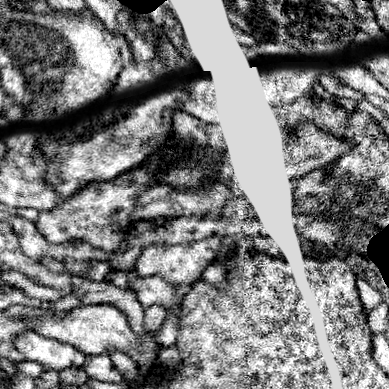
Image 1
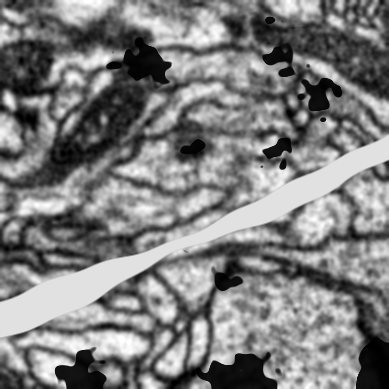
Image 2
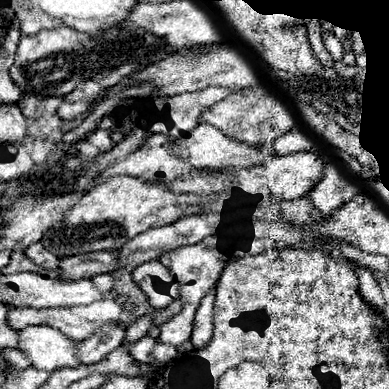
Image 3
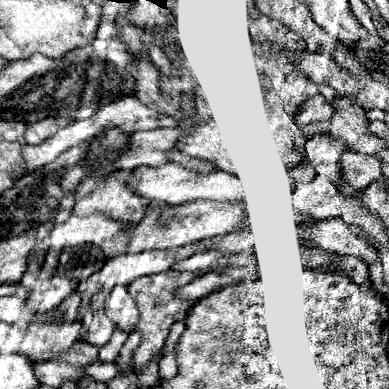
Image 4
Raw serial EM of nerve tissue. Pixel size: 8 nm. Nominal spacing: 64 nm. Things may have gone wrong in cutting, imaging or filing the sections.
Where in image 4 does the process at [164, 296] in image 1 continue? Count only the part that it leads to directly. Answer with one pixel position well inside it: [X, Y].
[119, 305]

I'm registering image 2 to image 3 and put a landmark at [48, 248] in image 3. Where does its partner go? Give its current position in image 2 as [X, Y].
[39, 234]

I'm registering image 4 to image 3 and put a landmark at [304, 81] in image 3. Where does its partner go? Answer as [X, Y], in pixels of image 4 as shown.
[345, 41]

